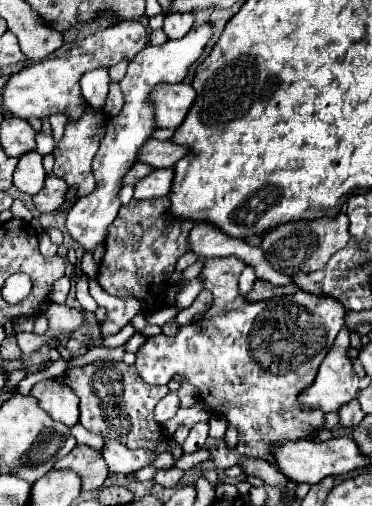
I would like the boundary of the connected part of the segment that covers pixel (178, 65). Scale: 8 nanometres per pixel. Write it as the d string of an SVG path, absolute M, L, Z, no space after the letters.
M203 24L199 28L191 28L183 38L167 40L161 46L151 46L151 44L145 46L129 62L127 74L119 82L123 96L125 96L123 110L117 116L109 118L107 132L101 140L101 148L99 148L97 156L93 158L93 174L95 174L95 180L97 180L97 188L89 196L79 198L73 204L73 208L67 212L67 230L71 232L73 240L77 240L85 250L93 250L99 242L105 240L107 226L115 220L117 210L121 206L121 202L117 200L117 192L121 188L121 178L131 168L131 164L135 162L137 150L143 146L143 142L147 142L151 138L151 132L155 130L153 108L149 104L151 88L161 84L161 82L169 82L169 84L181 82L185 78L189 66L201 56L209 36L211 36L211 26Z

